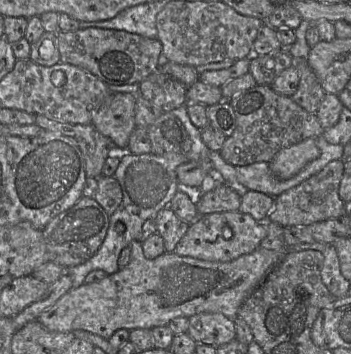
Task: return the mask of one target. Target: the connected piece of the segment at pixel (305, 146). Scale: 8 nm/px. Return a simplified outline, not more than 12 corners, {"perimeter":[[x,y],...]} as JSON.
{"perimeter":[[309,138],[281,149],[269,163],[271,173],[288,180],[320,150]]}

